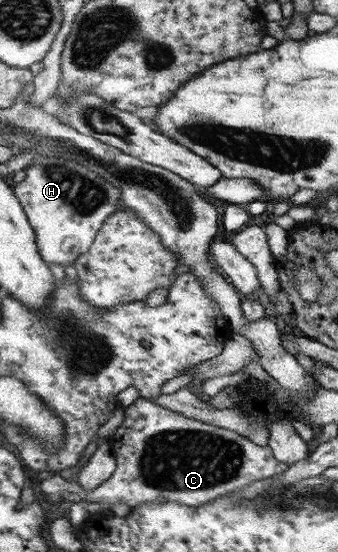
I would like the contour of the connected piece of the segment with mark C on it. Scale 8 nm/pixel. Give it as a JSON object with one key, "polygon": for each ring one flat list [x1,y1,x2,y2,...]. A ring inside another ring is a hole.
{"polygon":[[139,397,124,411,125,419,122,424,115,434,107,439,111,453,116,459,116,470,112,476,93,491,85,491,77,480,66,480,58,474,51,476,41,482,41,493,47,497,47,501,51,501,56,506,63,502,77,504,87,501,101,503,108,507,114,503,123,503,133,508,133,506,143,506,148,503,165,502,199,507,220,495,242,490,254,481,274,478,289,467,289,463,279,460,269,446,259,446,254,440,239,435,236,431,203,423,201,419,191,419,190,416,171,411,170,408,155,404,149,399]]}

